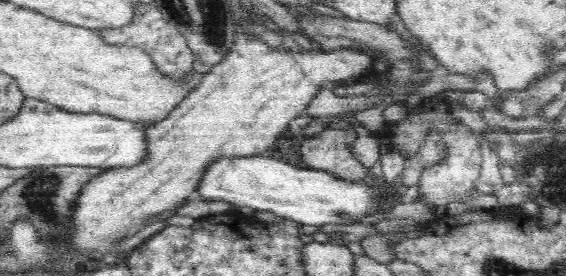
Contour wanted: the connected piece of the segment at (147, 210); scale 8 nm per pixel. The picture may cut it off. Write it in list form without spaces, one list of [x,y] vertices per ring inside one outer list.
[[[238,30],[238,36],[236,36],[236,42],[230,46],[230,52],[226,54],[226,58],[222,62],[212,66],[210,70],[200,76],[199,83],[197,84],[194,91],[190,92],[180,104],[176,104],[174,110],[160,122],[150,124],[147,130],[147,151],[148,156],[143,160],[142,163],[136,164],[135,167],[118,167],[118,168],[108,168],[104,169],[102,174],[92,178],[84,189],[80,192],[79,198],[77,199],[77,206],[75,207],[75,212],[73,213],[73,224],[76,226],[76,232],[72,236],[72,244],[76,250],[80,250],[81,255],[90,256],[96,252],[100,255],[104,250],[102,246],[104,244],[114,244],[114,242],[122,241],[127,236],[130,236],[144,226],[148,225],[145,221],[149,220],[153,214],[158,214],[165,212],[166,209],[173,209],[174,206],[180,206],[182,201],[184,204],[197,196],[197,186],[198,182],[201,180],[202,173],[205,171],[205,166],[212,162],[214,158],[218,158],[221,154],[226,154],[228,157],[245,157],[250,156],[253,153],[262,152],[268,150],[272,146],[273,142],[276,140],[277,134],[280,134],[292,119],[297,119],[302,116],[307,104],[315,97],[315,94],[322,88],[328,87],[332,88],[338,86],[341,82],[345,81],[347,78],[362,77],[371,67],[372,59],[367,54],[366,50],[356,48],[354,46],[339,47],[335,50],[330,50],[329,52],[321,51],[320,45],[314,44],[312,49],[305,50],[299,48],[295,45],[289,48],[274,48],[273,46],[268,46],[265,40],[254,40],[251,36],[244,36],[240,30]]]

